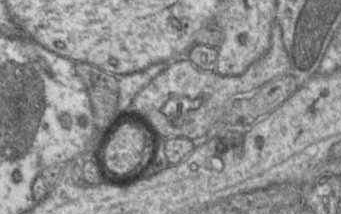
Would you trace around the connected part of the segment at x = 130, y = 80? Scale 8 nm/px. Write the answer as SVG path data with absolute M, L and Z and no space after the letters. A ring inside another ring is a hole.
M156 63L146 69L123 76L116 76L119 85L118 110L115 114L122 112L131 106L138 92L149 84L159 73L168 67L169 63Z

